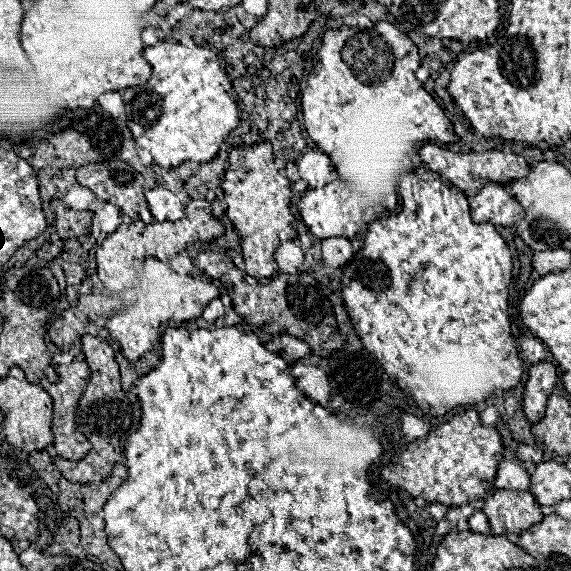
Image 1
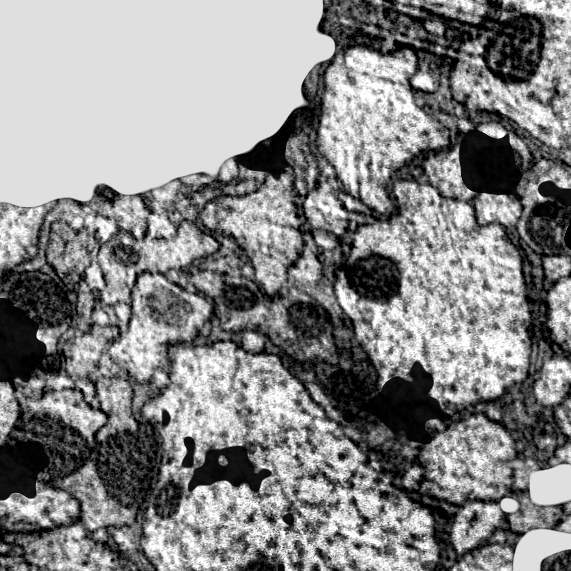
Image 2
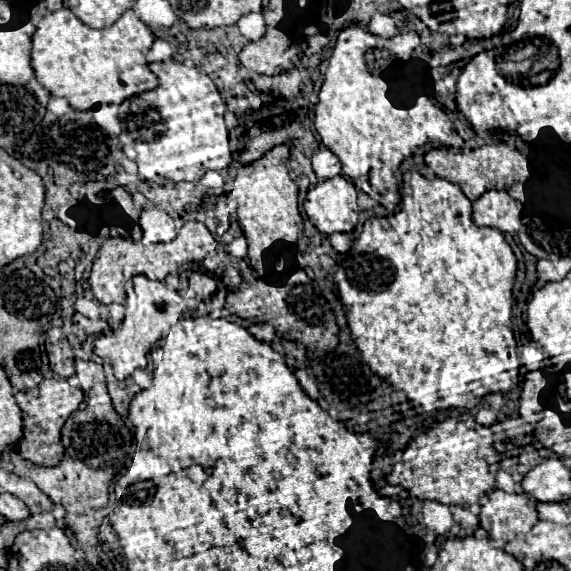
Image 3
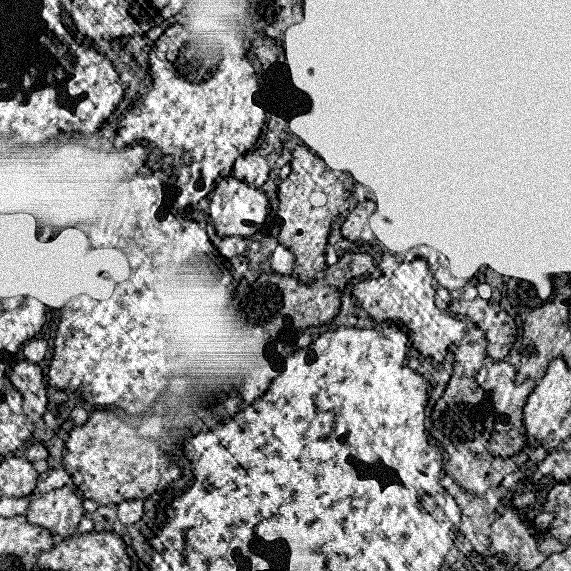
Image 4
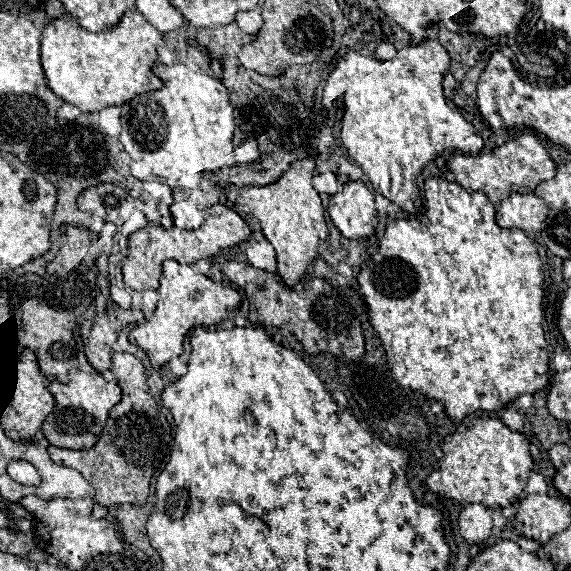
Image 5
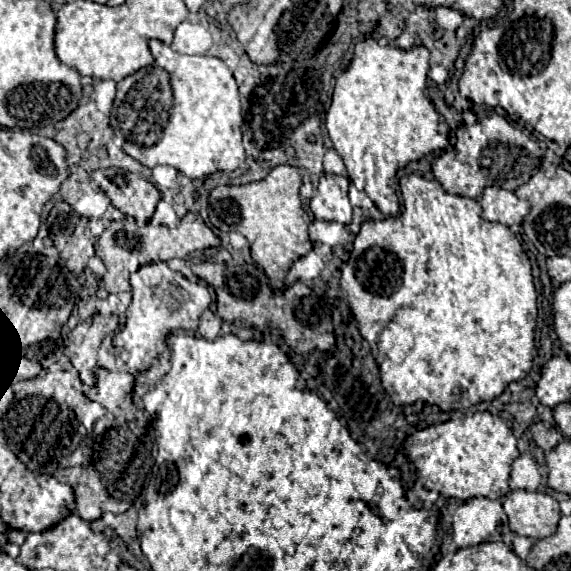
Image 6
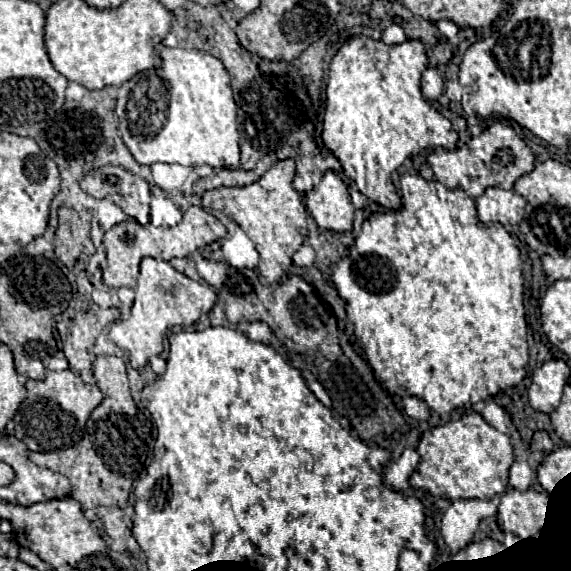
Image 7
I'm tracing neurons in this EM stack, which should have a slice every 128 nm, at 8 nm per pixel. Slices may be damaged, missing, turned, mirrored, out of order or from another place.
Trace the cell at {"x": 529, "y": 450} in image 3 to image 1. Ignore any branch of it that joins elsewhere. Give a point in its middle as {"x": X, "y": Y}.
{"x": 528, "y": 453}

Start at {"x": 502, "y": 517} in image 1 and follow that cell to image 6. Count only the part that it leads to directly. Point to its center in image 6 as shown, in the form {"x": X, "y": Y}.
{"x": 535, "y": 515}

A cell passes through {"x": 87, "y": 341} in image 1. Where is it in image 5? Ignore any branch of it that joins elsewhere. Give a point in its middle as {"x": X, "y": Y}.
{"x": 134, "y": 448}

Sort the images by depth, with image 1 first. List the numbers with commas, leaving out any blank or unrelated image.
1, 4, 3, 5, 7, 2, 6

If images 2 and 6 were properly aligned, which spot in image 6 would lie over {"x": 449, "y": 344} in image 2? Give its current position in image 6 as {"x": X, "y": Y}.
{"x": 449, "y": 341}

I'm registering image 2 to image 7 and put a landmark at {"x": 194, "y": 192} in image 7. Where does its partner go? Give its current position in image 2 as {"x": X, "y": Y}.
{"x": 189, "y": 204}

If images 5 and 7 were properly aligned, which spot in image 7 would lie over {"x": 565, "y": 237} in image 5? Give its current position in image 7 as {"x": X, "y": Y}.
{"x": 542, "y": 232}

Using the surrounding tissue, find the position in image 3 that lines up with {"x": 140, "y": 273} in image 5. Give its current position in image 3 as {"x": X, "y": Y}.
{"x": 108, "y": 285}

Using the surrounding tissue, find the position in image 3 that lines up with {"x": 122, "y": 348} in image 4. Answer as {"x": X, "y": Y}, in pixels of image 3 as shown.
{"x": 443, "y": 350}

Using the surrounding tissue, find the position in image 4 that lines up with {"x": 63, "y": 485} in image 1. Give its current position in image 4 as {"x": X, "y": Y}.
{"x": 507, "y": 485}

